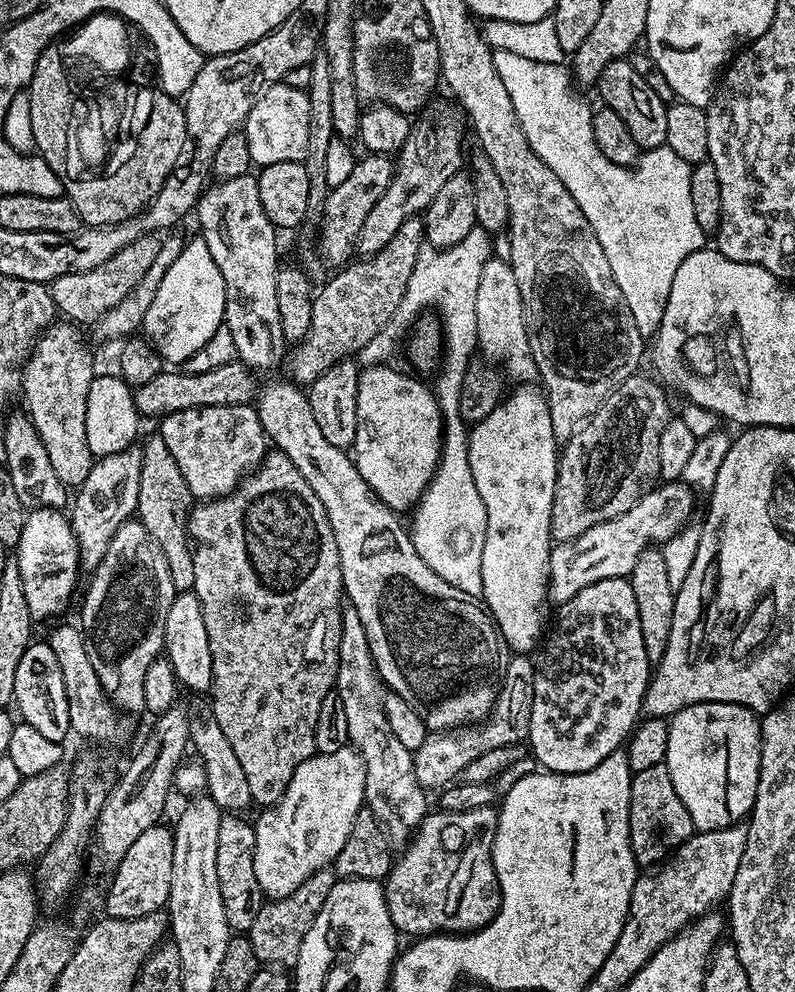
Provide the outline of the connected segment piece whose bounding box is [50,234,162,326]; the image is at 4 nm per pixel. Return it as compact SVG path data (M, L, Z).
M159 235L143 236L130 246L118 250L118 254L107 260L103 268L86 270L82 274L68 272L62 278L53 280L50 291L56 303L57 313L65 321L77 326L95 325L100 316L106 314L106 310L114 310L114 306L118 306L118 302L122 302L122 298L126 298L126 294L130 294L130 290L134 290L138 282L142 282L142 274L150 270L161 243Z

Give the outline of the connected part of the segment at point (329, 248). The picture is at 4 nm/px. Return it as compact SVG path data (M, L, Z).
M365 155L357 159L350 173L350 178L342 185L331 189L325 200L324 216L318 221L320 227L319 255L329 265L340 266L349 259L348 255L356 252L356 239L362 230L362 222L366 222L366 214L374 210L374 202L386 194L386 186L390 186L394 164L387 156Z

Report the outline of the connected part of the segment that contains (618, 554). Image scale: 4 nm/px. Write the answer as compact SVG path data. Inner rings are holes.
M682 480L665 481L646 493L630 510L590 527L578 538L553 543L548 563L548 599L554 605L567 605L574 594L606 578L631 577L641 550L658 546L674 537L694 512L695 491Z

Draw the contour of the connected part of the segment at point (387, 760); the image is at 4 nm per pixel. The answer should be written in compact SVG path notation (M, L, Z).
M351 606L340 613L334 695L342 702L342 710L346 710L348 743L360 753L366 770L364 803L374 818L378 818L380 827L388 833L389 841L396 846L403 845L428 815L429 793L414 774L413 749L402 746L402 742L398 742L398 734L390 730L388 715L384 712L385 693L382 691L380 673L376 671L366 630L362 630L362 618L358 618L355 608Z

